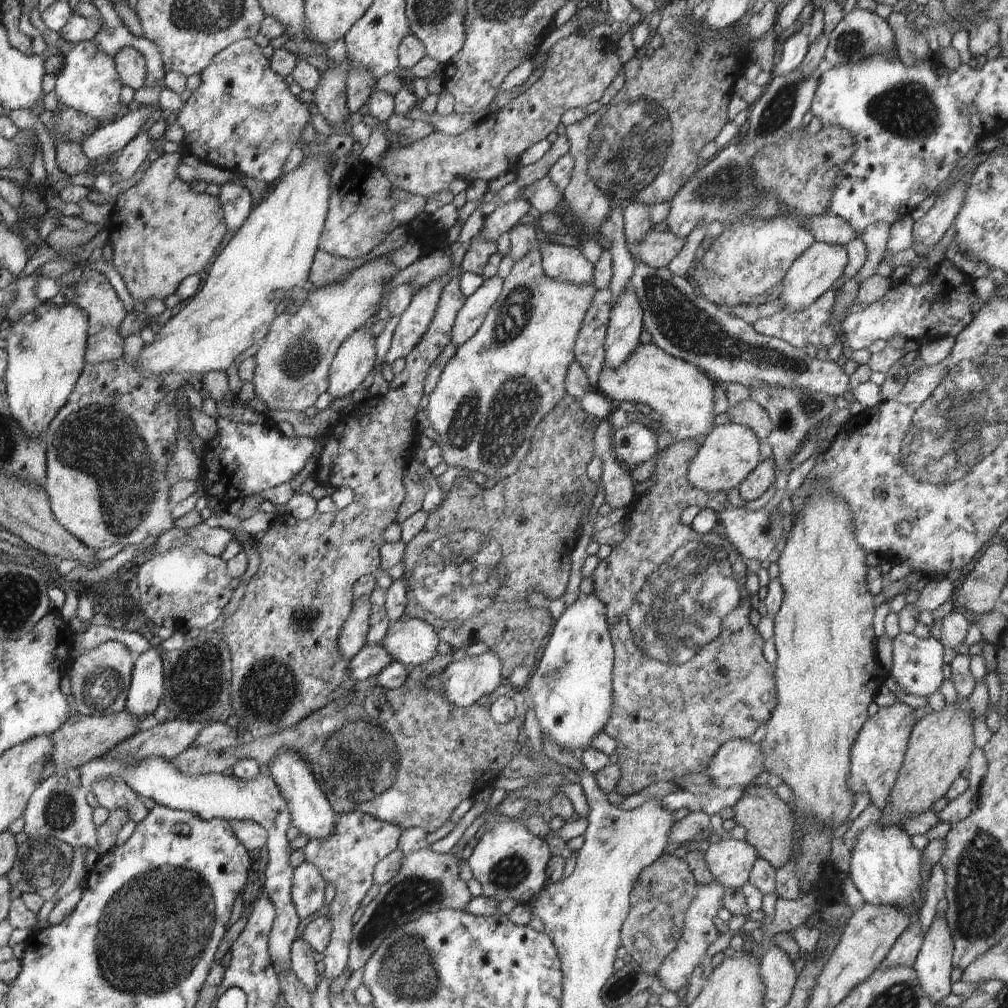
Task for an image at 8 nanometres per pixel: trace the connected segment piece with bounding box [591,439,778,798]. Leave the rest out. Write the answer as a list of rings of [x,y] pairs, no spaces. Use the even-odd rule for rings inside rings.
[[[694,439],[675,442],[660,452],[653,477],[649,478],[650,482],[656,479],[656,484],[626,507],[623,522],[628,536],[612,547],[610,555],[598,563],[591,575],[592,593],[606,606],[606,622],[614,650],[614,702],[603,732],[612,736],[617,744],[616,765],[621,776],[614,791],[624,798],[645,792],[650,784],[658,781],[671,782],[688,774],[704,773],[708,760],[716,756],[725,742],[751,738],[760,724],[770,720],[778,706],[776,666],[764,658],[765,640],[756,625],[750,623],[752,610],[742,610],[739,605],[750,606],[752,597],[744,588],[747,580],[742,580],[749,572],[744,559],[725,534],[700,535],[680,520],[682,511],[690,506],[698,506],[700,510],[710,508],[718,513],[730,505],[725,492],[702,492],[690,486],[685,475],[697,452]],[[670,658],[676,664],[660,662],[668,662]]]

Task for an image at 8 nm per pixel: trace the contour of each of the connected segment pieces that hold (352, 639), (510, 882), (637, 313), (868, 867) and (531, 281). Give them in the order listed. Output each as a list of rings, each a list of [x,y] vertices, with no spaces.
[[[371,594],[358,598],[358,602],[351,608],[350,614],[340,630],[337,640],[338,650],[348,662],[367,644],[366,635],[370,626],[370,598]]]
[[[506,820],[490,824],[467,861],[473,877],[481,884],[482,895],[499,903],[513,899],[528,906],[532,898],[549,883],[546,866],[550,858],[550,850],[544,838],[532,834],[516,820]]]
[[[628,284],[626,290],[618,296],[616,304],[611,307],[603,362],[603,366],[610,370],[616,370],[620,364],[624,364],[641,342],[643,308],[638,299],[632,284]]]
[[[871,823],[851,843],[851,876],[867,904],[890,904],[894,908],[912,906],[912,923],[919,922],[920,904],[925,892],[920,878],[921,852],[912,844],[911,836],[902,827]]]
[[[534,248],[522,257],[522,260],[515,262],[510,274],[503,278],[503,287],[500,291],[500,296],[494,302],[494,306],[486,313],[484,322],[480,327],[480,330],[470,338],[466,340],[464,344],[461,344],[456,351],[456,354],[448,361],[448,364],[444,367],[442,374],[440,375],[436,388],[429,394],[429,402],[427,406],[427,414],[430,419],[432,428],[438,434],[438,444],[440,450],[442,450],[443,461],[447,466],[458,466],[462,468],[463,473],[467,472],[480,472],[484,474],[486,478],[508,478],[512,474],[518,472],[520,464],[524,462],[526,454],[530,452],[530,446],[532,446],[532,436],[538,428],[538,424],[544,420],[546,414],[550,414],[558,402],[567,395],[566,393],[566,372],[570,368],[570,364],[575,361],[574,345],[582,326],[582,321],[592,304],[592,298],[596,294],[597,289],[594,284],[572,284],[572,282],[558,282],[558,280],[552,280],[548,278],[544,269],[542,268],[542,256],[540,251]]]

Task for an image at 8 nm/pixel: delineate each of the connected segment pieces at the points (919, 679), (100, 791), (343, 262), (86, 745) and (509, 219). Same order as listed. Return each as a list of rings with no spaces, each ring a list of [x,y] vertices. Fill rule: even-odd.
[[[893,633],[893,666],[890,674],[902,686],[906,694],[929,697],[939,690],[944,682],[942,666],[944,666],[944,652],[940,640],[934,637],[921,639],[913,633]]]
[[[118,778],[110,780],[98,780],[92,784],[92,794],[96,796],[99,806],[114,812],[117,810],[126,810],[129,820],[136,824],[148,816],[149,810],[142,804],[140,797]]]
[[[319,248],[313,258],[312,266],[310,266],[308,284],[315,288],[322,288],[322,286],[328,286],[334,282],[342,282],[350,272],[354,272],[368,260],[370,260],[368,255],[348,259],[335,257]]]
[[[126,710],[118,714],[108,714],[108,716],[86,716],[78,712],[69,716],[68,720],[52,735],[52,744],[54,744],[52,760],[56,764],[56,775],[65,776],[68,768],[79,768],[88,760],[105,756],[122,740],[134,736],[140,730],[138,726],[143,721],[134,718]]]
[[[522,196],[518,200],[502,203],[492,214],[487,216],[482,232],[482,238],[496,242],[505,232],[510,232],[520,222],[520,218],[529,213],[530,202]]]

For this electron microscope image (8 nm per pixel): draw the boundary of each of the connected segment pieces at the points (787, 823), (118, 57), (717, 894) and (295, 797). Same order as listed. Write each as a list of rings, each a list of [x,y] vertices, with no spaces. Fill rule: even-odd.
[[[749,784],[745,788],[744,796],[736,802],[736,806],[733,806],[733,819],[737,824],[746,828],[745,840],[756,849],[757,856],[768,860],[775,869],[782,868],[790,862],[794,844],[797,818],[793,809],[767,784]]]
[[[122,46],[114,56],[114,66],[123,86],[137,91],[146,84],[146,60],[136,48]]]
[[[716,880],[710,884],[696,886],[696,898],[692,900],[692,906],[686,910],[684,917],[682,938],[678,941],[675,950],[664,958],[658,968],[657,976],[663,990],[677,993],[682,987],[688,987],[694,968],[700,964],[710,944],[714,943],[718,936],[722,936],[712,920],[717,916],[718,910],[723,907],[724,887]]]
[[[282,752],[282,754],[274,756],[268,773],[274,778],[282,796],[286,798],[292,826],[298,828],[300,835],[304,834],[306,838],[310,838],[310,841],[324,840],[334,832],[334,826],[338,822],[338,813],[332,810],[331,801],[320,790],[314,774],[310,770],[310,764],[304,760],[304,756],[300,758],[300,754],[296,754],[296,752]]]

